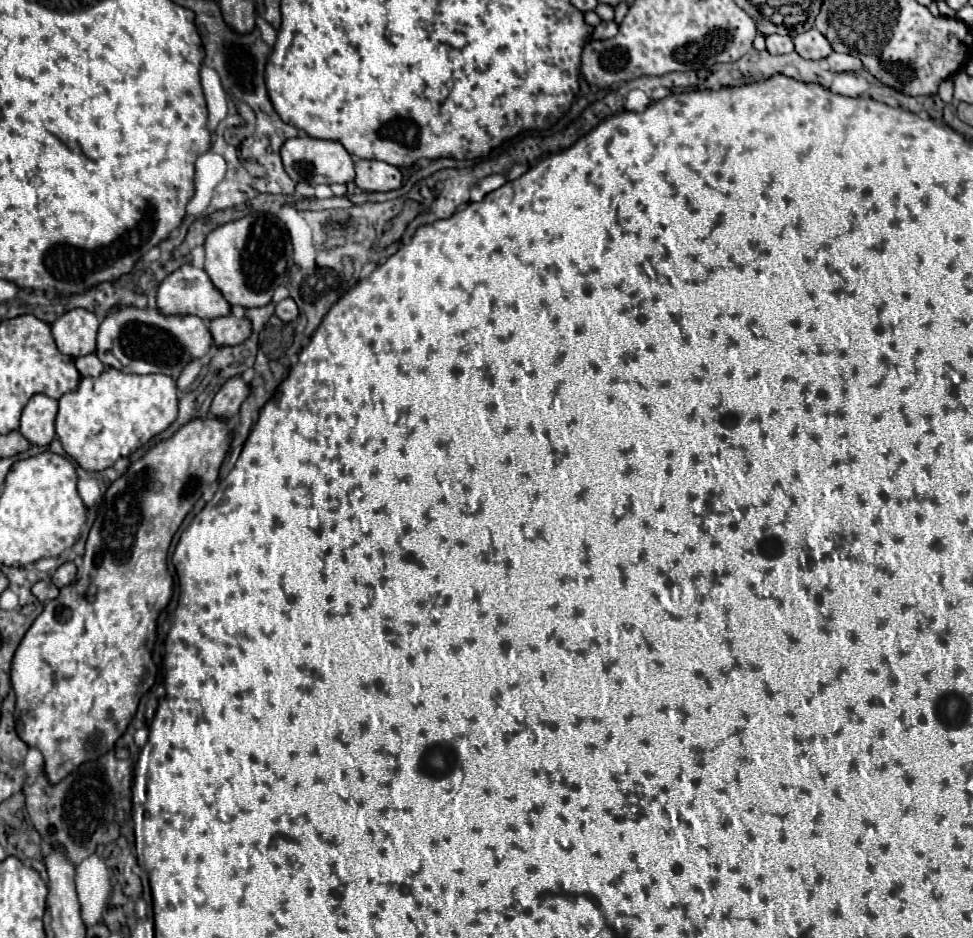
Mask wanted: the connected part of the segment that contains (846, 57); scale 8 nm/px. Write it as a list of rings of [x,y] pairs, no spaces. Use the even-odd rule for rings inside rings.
[[[832,52],[826,60],[828,60],[828,66],[832,72],[858,72],[862,68],[860,60],[856,56],[850,56],[850,54]]]

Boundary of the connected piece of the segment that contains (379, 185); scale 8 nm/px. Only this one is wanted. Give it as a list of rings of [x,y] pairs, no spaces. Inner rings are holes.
[[[356,160],[356,186],[366,192],[388,192],[402,186],[398,166],[380,160]]]

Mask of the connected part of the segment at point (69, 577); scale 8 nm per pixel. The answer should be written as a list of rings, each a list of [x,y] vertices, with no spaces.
[[[64,562],[64,564],[52,574],[52,582],[54,582],[58,588],[70,584],[74,578],[76,578],[76,566],[74,566],[74,562]]]

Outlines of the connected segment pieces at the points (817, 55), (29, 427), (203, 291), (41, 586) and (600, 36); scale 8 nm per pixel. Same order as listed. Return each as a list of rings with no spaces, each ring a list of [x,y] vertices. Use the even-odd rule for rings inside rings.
[[[810,28],[808,32],[796,34],[794,44],[796,44],[796,52],[802,58],[810,58],[810,60],[822,60],[832,52],[828,40],[816,28]]]
[[[36,394],[30,398],[30,402],[22,412],[20,432],[30,444],[48,446],[54,438],[56,414],[58,414],[58,400],[46,394]]]
[[[182,264],[178,270],[174,270],[162,280],[158,288],[158,308],[168,314],[176,312],[196,314],[204,320],[210,320],[212,316],[226,316],[230,312],[230,304],[226,302],[222,292],[212,284],[210,276],[202,268],[196,268],[194,264]]]
[[[42,580],[42,582],[36,582],[32,586],[32,594],[40,600],[40,602],[48,602],[48,600],[54,600],[58,596],[58,588],[50,582],[50,580]]]
[[[600,22],[592,30],[592,40],[606,40],[606,38],[612,38],[616,32],[618,32],[616,22]]]

